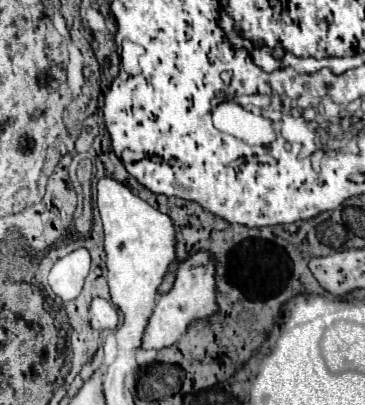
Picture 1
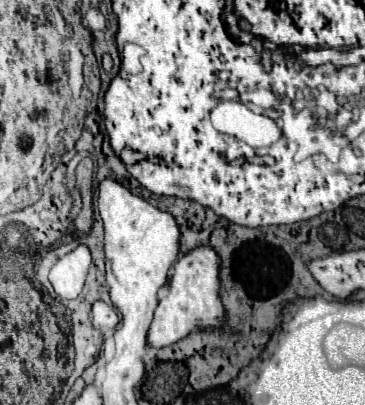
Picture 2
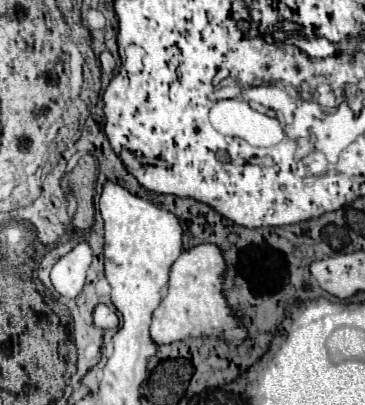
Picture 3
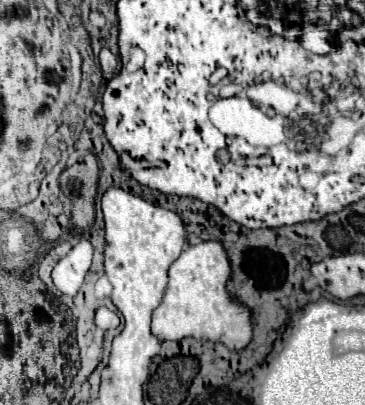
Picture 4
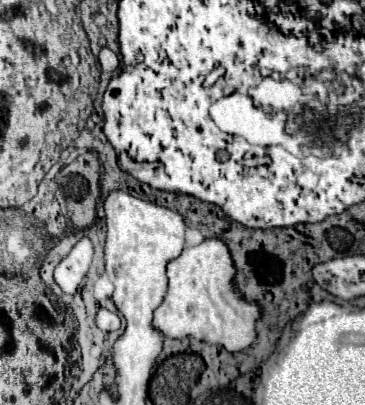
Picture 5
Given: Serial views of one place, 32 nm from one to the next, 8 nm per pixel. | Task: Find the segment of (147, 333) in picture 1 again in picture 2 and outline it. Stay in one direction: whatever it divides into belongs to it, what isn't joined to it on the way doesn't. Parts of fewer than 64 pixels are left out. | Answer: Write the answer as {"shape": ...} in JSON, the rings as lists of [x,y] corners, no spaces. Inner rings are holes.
{"shape":[[[196,248],[178,258],[172,266],[172,280],[168,292],[160,298],[158,308],[154,312],[152,324],[148,328],[148,346],[164,348],[178,340],[182,340],[192,328],[212,328],[216,320],[224,320],[224,308],[218,298],[218,270],[220,260],[216,260],[216,252],[212,248]]]}

